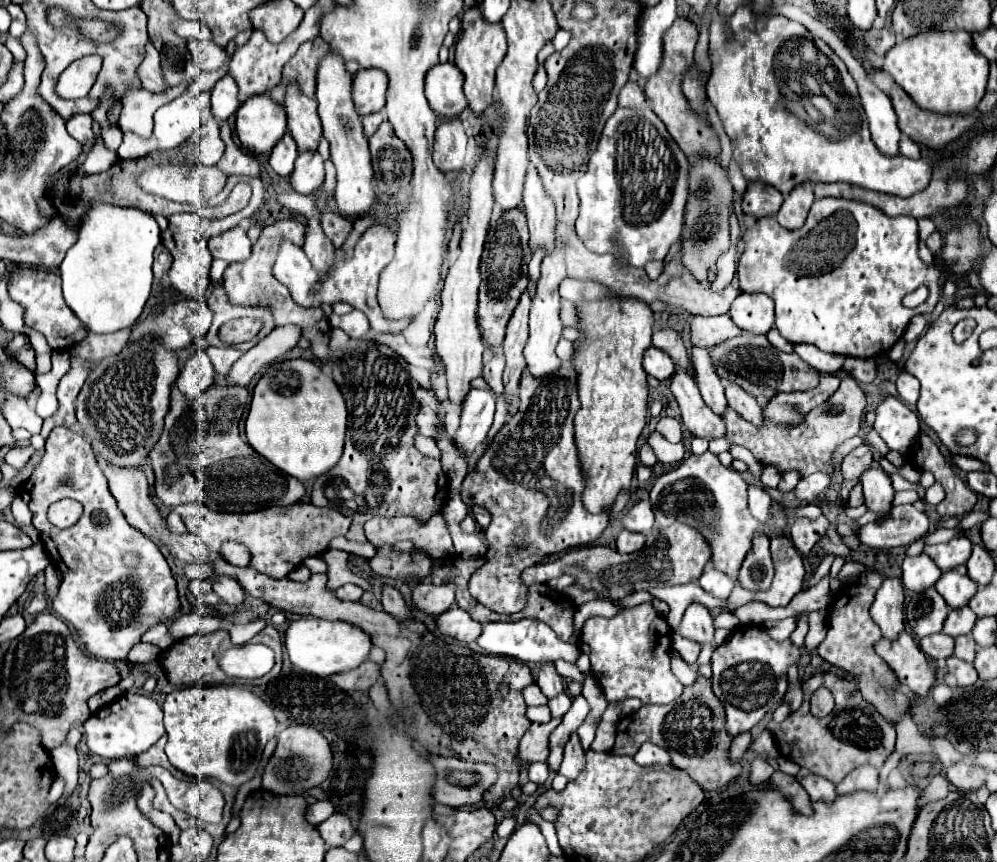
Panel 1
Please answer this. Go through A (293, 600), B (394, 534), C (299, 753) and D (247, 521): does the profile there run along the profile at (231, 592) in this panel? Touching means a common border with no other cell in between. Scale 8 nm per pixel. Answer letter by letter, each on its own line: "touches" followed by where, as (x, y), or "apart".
A: touches (235, 578)
B: apart
C: apart
D: apart

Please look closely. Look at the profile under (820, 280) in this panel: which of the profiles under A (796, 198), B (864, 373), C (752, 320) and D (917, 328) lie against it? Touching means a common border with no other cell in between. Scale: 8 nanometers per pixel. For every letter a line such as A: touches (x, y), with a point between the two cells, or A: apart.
A: touches (800, 226)
B: touches (859, 357)
C: touches (769, 296)
D: touches (909, 322)

